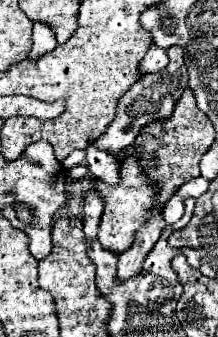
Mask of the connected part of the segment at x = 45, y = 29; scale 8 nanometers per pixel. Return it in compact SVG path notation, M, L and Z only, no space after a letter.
M33 22L33 50L29 58L39 58L41 54L47 54L57 46L55 32L49 24L45 22Z

